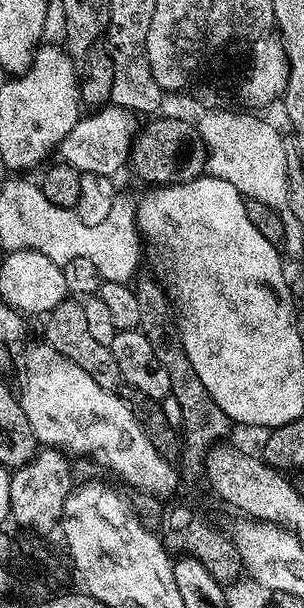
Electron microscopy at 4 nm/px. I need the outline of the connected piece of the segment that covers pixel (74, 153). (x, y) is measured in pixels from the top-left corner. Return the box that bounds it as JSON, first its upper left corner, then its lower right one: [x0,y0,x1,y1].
[58,105,137,176]

